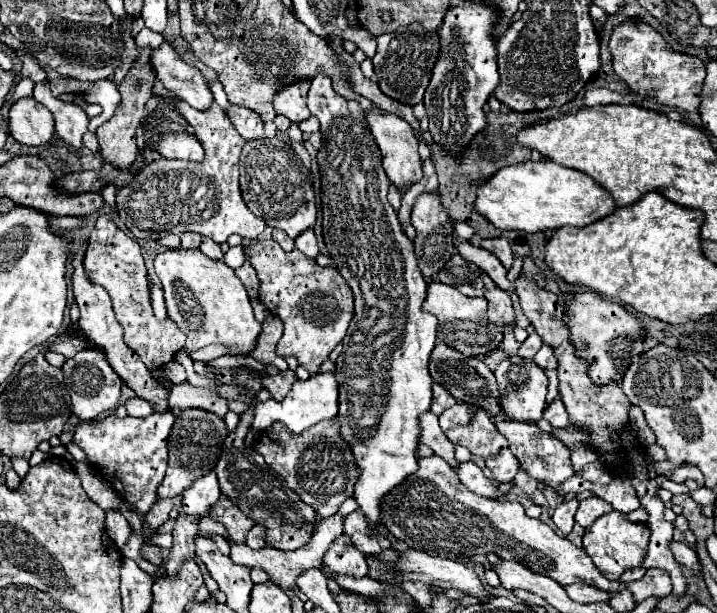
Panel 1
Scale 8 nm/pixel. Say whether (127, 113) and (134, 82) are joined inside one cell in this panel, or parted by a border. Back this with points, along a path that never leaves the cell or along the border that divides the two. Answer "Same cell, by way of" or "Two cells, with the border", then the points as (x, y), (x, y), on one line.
Same cell, by way of (127, 95)

